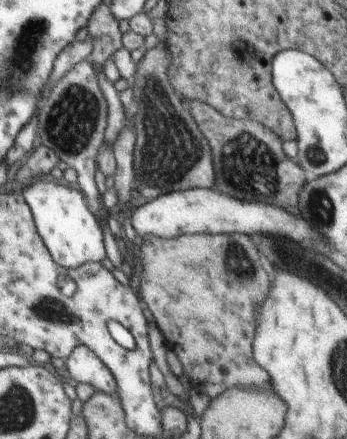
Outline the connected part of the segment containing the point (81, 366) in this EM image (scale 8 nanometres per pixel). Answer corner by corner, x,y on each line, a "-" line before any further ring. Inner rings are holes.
79,345
64,360
64,371
77,383
90,385
95,392
113,395
115,381
110,370
85,345

